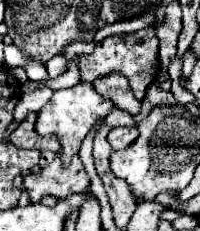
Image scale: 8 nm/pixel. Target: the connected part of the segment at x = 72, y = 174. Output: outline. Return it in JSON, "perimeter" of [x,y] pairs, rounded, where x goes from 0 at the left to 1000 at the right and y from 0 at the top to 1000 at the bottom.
{"perimeter":[[[305,671],[215,723],[195,749],[115,766],[115,818],[145,835],[145,879],[205,879],[225,844],[325,861],[365,835],[405,835],[445,810],[445,766],[415,732],[405,688],[375,671],[335,723],[305,714]]]}

